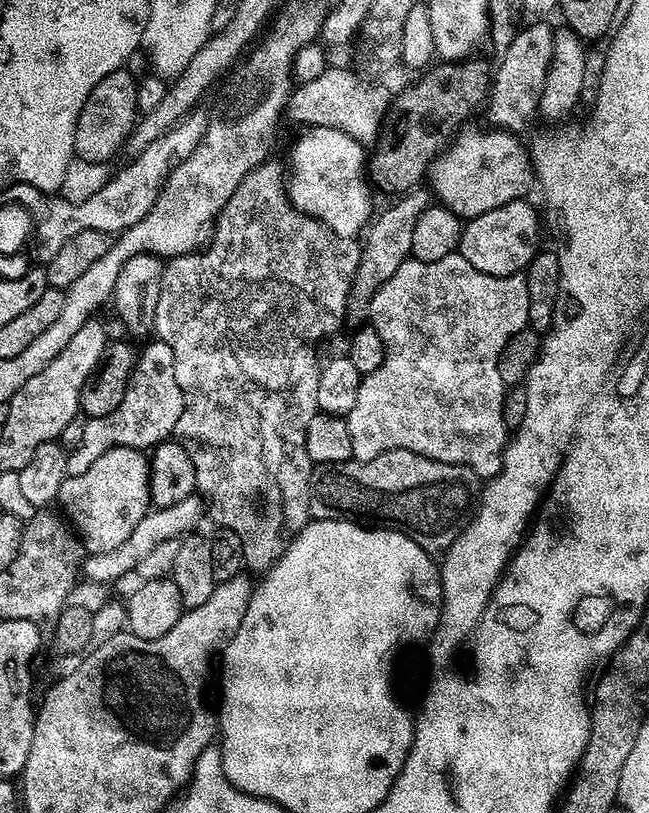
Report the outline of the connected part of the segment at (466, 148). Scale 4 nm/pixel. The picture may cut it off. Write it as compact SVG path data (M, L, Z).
M463 130L457 131L455 133L454 139L441 151L440 155L433 160L430 167L430 183L431 191L434 193L441 205L445 208L449 208L452 213L461 218L471 218L477 216L478 214L486 214L486 210L498 210L498 206L506 206L506 202L514 202L515 200L525 199L529 194L528 191L533 191L534 188L534 173L532 171L532 157L530 155L529 149L526 144L520 141L521 137L519 135L506 132L503 130L487 130L488 132L463 132Z

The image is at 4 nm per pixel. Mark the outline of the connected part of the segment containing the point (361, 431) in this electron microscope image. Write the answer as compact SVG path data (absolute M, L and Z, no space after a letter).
M459 251L452 252L446 258L438 258L438 262L422 262L409 258L402 266L398 266L398 270L394 270L394 278L390 278L386 283L380 285L380 289L372 295L372 300L368 304L366 316L370 321L370 327L376 331L378 338L382 338L384 361L378 366L378 370L367 373L361 379L358 386L358 398L355 399L354 406L348 411L346 417L350 426L353 457L357 460L369 460L379 452L405 448L422 454L426 458L434 458L438 462L461 464L474 470L482 478L497 476L502 470L504 447L507 446L510 439L510 427L508 428L508 420L504 417L506 387L501 375L498 374L498 358L508 340L519 331L529 327L529 306L530 300L523 275L491 276L482 274L482 270L474 270L474 266L470 266L470 262L466 262L466 258L460 255Z

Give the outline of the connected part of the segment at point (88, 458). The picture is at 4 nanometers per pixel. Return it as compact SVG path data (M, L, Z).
M153 339L153 344L139 349L126 394L122 394L118 407L110 410L110 414L102 414L102 418L88 417L82 442L68 453L66 470L69 476L86 474L86 470L90 470L90 466L94 466L94 462L111 448L152 450L157 444L167 441L175 433L183 405L184 395L178 386L178 378L174 378L174 354L166 342Z

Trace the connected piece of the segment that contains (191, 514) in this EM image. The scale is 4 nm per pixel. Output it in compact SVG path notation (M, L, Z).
M196 494L186 497L184 501L178 502L176 505L149 510L142 518L142 522L138 522L138 526L134 526L134 530L130 533L130 538L126 538L126 542L122 542L122 546L114 546L114 550L91 553L83 561L83 575L89 581L104 584L109 582L108 580L116 580L119 576L126 575L127 572L128 575L135 573L138 562L142 562L142 558L146 558L146 554L150 554L150 550L154 550L154 546L158 542L180 538L191 533L195 529L192 527L199 522L200 515L203 517L205 512L206 508L201 497Z

